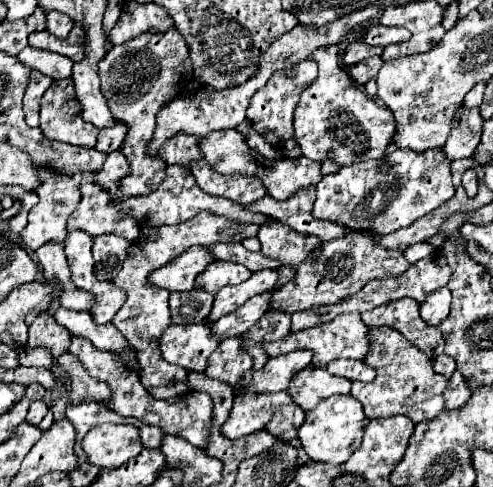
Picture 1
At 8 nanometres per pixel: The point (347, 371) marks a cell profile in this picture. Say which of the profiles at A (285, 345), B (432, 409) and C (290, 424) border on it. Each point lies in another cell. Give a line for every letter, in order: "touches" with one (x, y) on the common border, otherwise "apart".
A: touches (345, 358)
B: touches (372, 379)
C: apart

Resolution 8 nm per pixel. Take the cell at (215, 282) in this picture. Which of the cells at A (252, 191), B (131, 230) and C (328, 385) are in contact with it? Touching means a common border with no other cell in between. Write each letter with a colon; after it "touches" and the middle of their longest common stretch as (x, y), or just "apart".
A: apart
B: apart
C: apart

